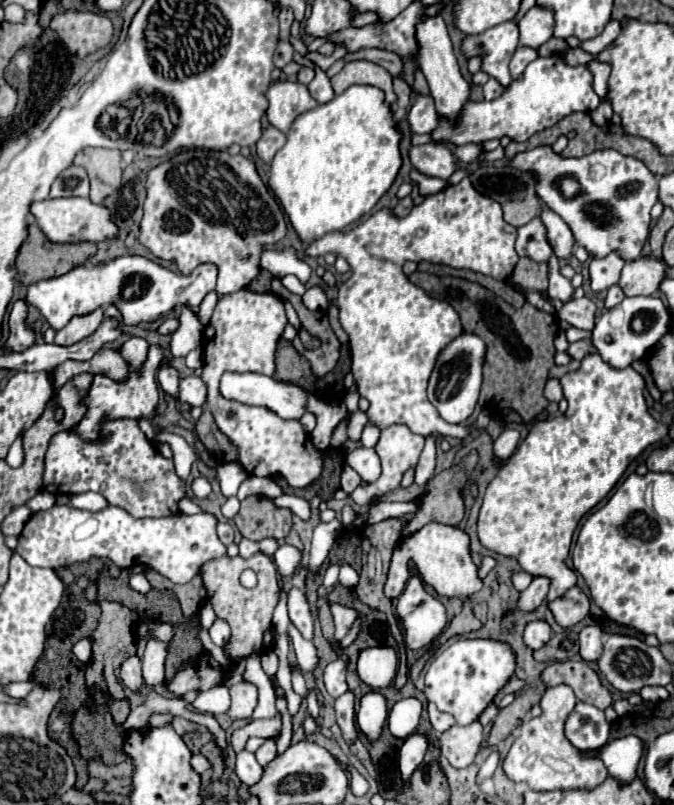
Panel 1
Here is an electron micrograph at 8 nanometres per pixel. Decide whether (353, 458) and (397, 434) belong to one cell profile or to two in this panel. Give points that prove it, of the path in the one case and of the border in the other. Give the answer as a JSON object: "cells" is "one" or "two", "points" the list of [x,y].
{"cells":"two","points":[[368,484],[375,482],[381,475],[381,461],[379,455],[376,453],[374,448]]}

